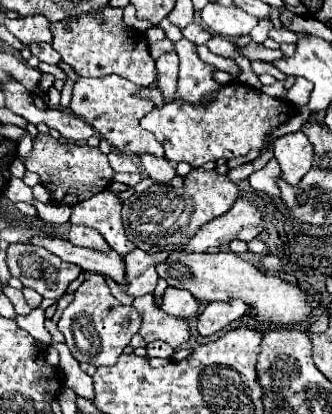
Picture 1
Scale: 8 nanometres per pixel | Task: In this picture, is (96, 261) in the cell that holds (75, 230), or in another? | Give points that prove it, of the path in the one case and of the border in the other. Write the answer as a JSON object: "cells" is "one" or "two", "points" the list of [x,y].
{"cells":"two","points":[[67,240],[70,241],[70,243],[73,243],[74,245],[85,247],[88,249],[95,249],[96,251],[108,252],[111,250]]}

